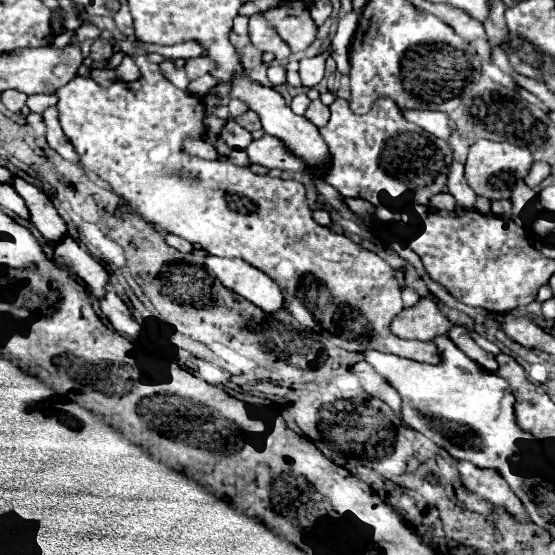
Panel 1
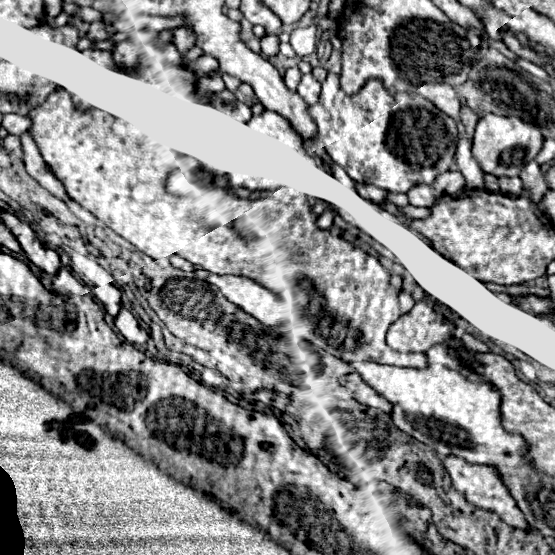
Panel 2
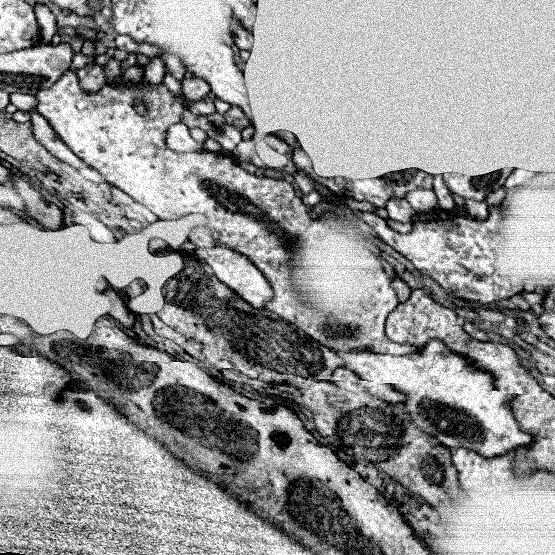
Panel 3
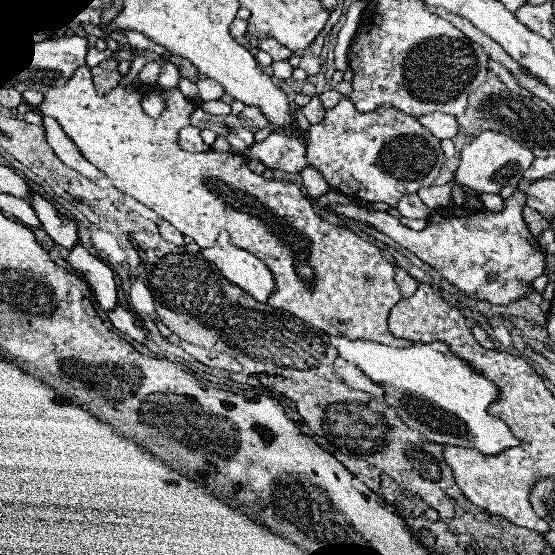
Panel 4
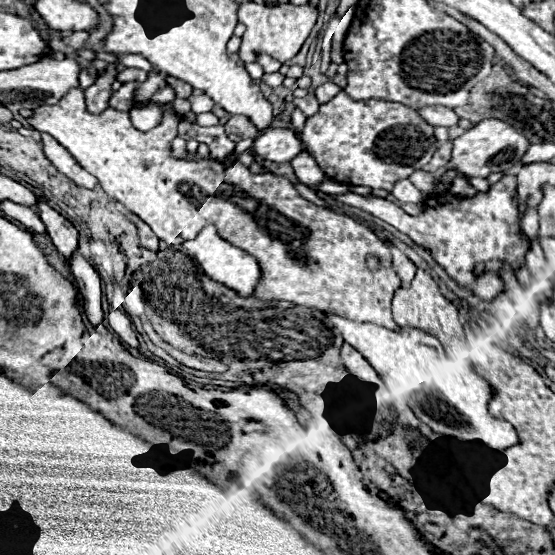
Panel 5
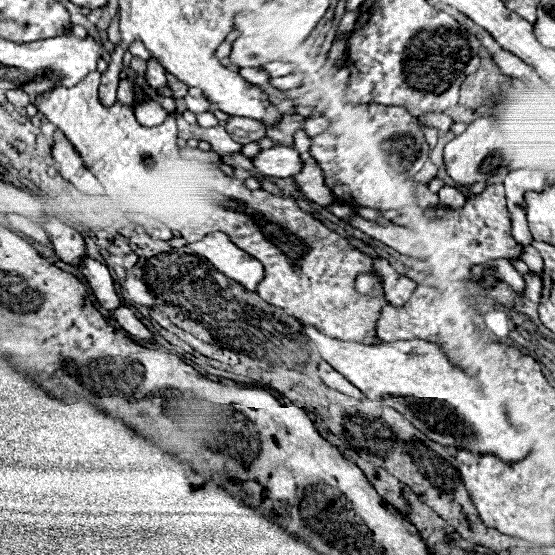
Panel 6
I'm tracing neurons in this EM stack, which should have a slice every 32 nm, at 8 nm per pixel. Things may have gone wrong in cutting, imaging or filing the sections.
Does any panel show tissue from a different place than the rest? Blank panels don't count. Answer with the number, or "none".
none

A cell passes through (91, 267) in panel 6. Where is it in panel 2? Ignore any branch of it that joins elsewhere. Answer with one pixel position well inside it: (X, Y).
(110, 296)

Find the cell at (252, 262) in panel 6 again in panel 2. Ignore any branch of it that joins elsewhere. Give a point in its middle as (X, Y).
(241, 291)

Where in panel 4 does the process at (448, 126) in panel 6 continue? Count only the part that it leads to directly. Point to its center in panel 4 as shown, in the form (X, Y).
(442, 126)

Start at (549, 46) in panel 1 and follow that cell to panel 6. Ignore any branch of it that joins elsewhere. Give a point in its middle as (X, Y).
(526, 6)

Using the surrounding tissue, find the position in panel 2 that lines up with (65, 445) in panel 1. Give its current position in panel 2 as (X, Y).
(80, 467)

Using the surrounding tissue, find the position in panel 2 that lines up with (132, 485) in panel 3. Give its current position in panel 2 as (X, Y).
(130, 512)

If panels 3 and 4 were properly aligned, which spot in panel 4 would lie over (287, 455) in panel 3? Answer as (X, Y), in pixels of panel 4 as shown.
(270, 450)

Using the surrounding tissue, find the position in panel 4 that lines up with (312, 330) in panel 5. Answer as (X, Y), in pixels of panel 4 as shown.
(306, 342)

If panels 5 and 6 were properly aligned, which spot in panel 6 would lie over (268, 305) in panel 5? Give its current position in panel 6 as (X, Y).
(268, 309)

